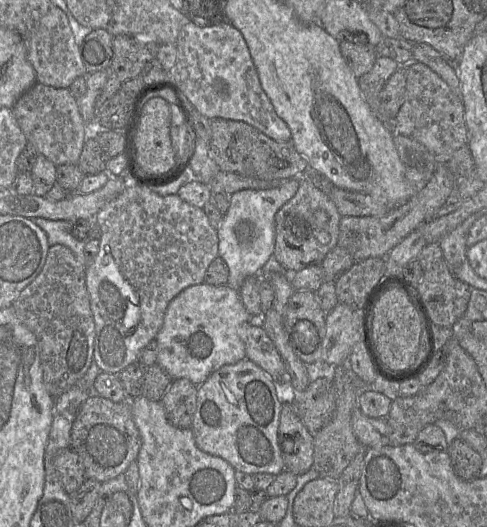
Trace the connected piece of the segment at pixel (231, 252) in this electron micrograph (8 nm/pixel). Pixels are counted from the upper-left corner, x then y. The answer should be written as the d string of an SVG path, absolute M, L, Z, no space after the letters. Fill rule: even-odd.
M292 178L275 188L266 190L244 189L234 192L229 196L229 209L222 216L216 228L218 236L218 256L227 264L227 285L229 287L239 291L247 277L259 275L264 264L274 253L274 216L296 194L298 187L299 178ZM241 221L249 221L254 227L253 239L248 243L240 243L235 232L236 225Z

